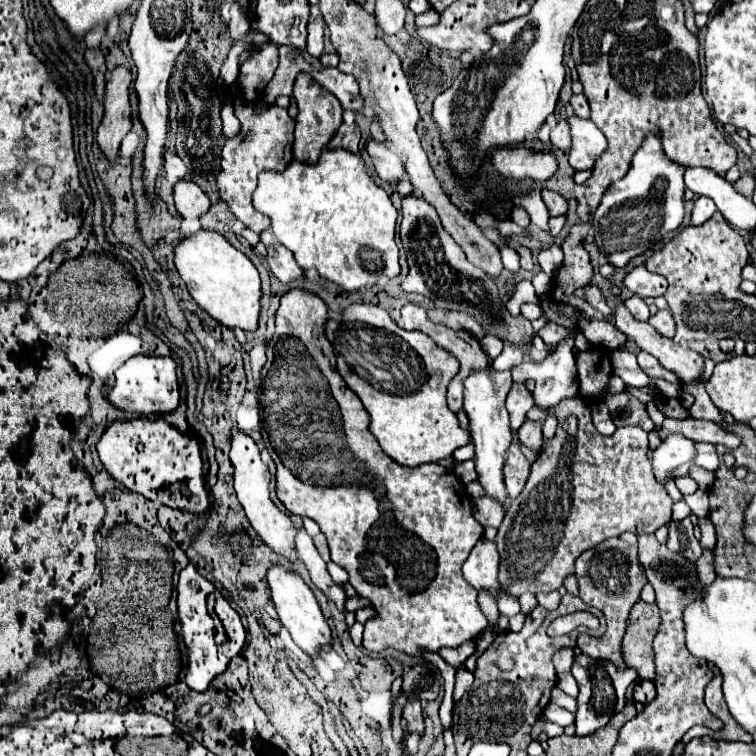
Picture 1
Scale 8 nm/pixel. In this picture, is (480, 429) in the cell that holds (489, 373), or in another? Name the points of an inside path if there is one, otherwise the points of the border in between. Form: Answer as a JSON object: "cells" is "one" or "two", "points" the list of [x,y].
{"cells":"one","points":[[480,400]]}

